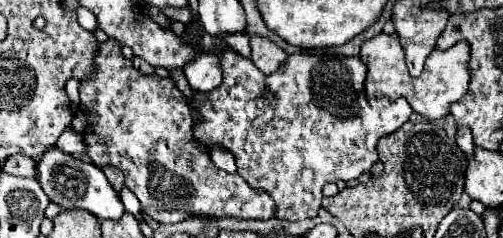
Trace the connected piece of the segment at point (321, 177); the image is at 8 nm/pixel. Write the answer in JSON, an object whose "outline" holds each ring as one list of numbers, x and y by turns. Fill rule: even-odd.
{"outline":[[198,21,190,23,186,27,186,33,198,37,202,33,202,47,206,47,206,51,218,51,218,55,222,55,222,85,210,93,194,95,194,107,204,117,204,121,194,127,194,137,204,145,218,143,226,147,236,157,238,173,254,189,264,189,272,195,278,219,298,221,316,217,320,211,322,187,338,179,356,179,364,171,372,169,372,165,378,161,378,139,394,133,412,115,412,107,406,103,406,99,370,101,366,95,360,95,360,81,364,81,364,77,358,73,366,71,366,65,360,61,360,57,308,53,288,55,286,63,278,71,264,75,258,71,258,67,254,67,252,61,238,55,236,51,230,51,228,47,222,47,222,43,218,43,218,37,210,37,210,33,206,33]]}

